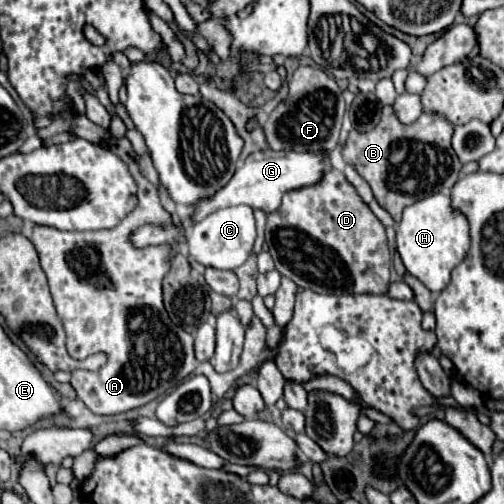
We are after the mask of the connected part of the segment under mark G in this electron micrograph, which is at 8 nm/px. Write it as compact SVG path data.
M264 149L264 151L252 153L246 157L242 167L236 169L236 173L228 181L228 185L224 185L220 191L216 191L216 195L210 195L208 199L200 199L200 203L196 203L192 207L190 219L196 223L216 209L234 207L234 205L248 205L252 209L260 209L266 215L270 215L272 211L276 211L280 207L284 193L320 183L320 179L324 177L324 171L328 171L328 167L330 167L330 155L326 151L272 151L272 149Z

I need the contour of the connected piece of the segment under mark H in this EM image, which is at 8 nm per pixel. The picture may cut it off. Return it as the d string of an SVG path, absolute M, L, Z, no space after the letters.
M428 195L406 207L396 227L396 249L408 273L418 277L430 291L438 293L450 283L450 271L466 257L470 247L468 219L452 207L450 195Z

